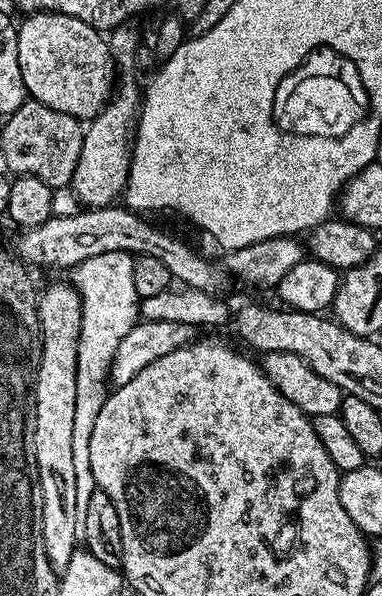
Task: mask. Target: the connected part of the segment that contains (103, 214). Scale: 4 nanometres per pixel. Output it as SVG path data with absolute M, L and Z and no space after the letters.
M111 206L108 208L86 208L68 217L50 216L48 222L40 222L40 226L27 228L18 240L16 255L27 265L40 264L48 268L66 268L73 270L80 262L88 258L96 258L96 254L107 254L112 251L129 252L132 257L151 256L168 266L171 277L179 285L187 289L218 294L222 291L221 267L209 264L198 257L194 248L189 248L178 236L149 224L145 215L131 210L129 207Z

